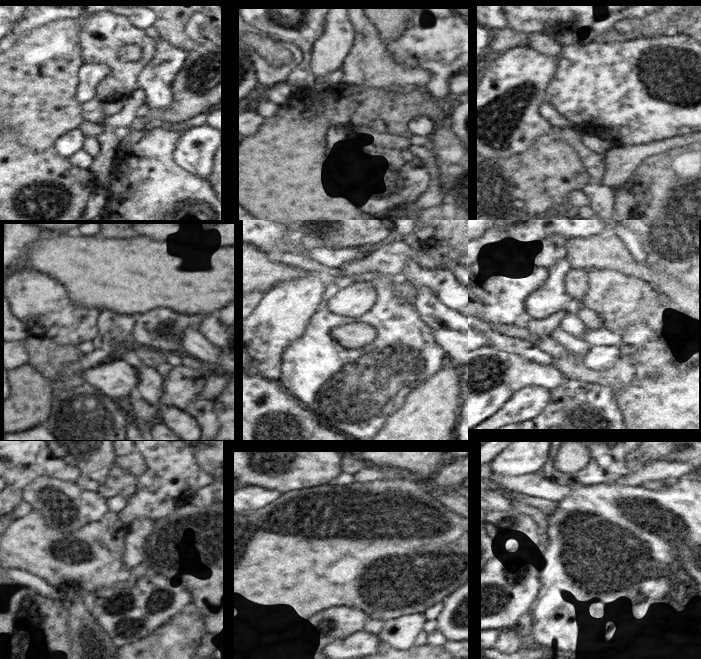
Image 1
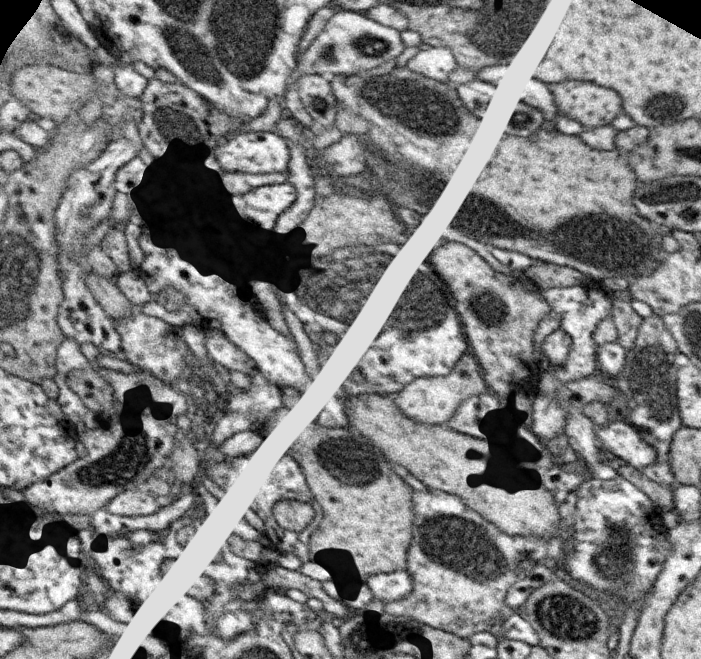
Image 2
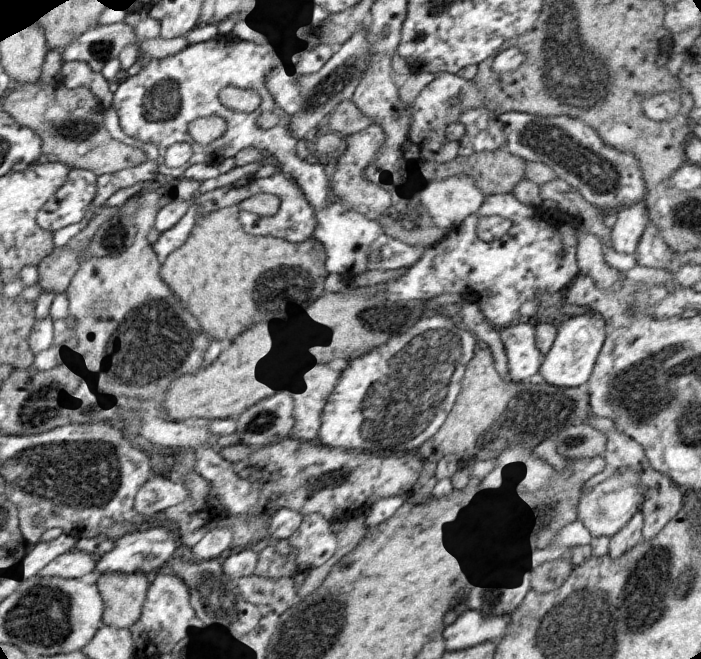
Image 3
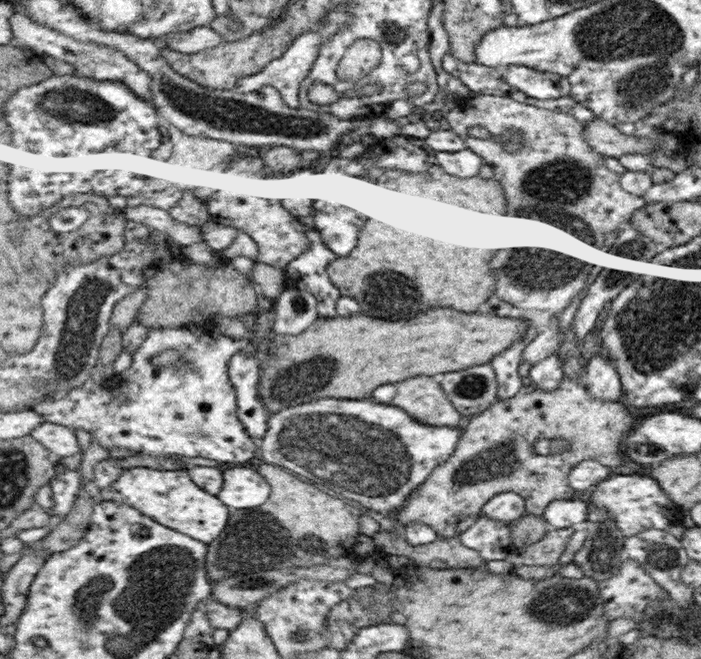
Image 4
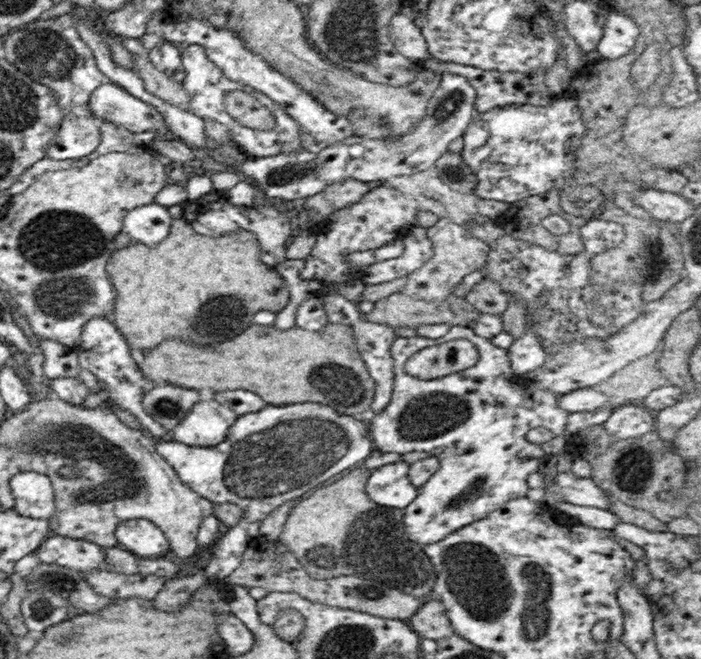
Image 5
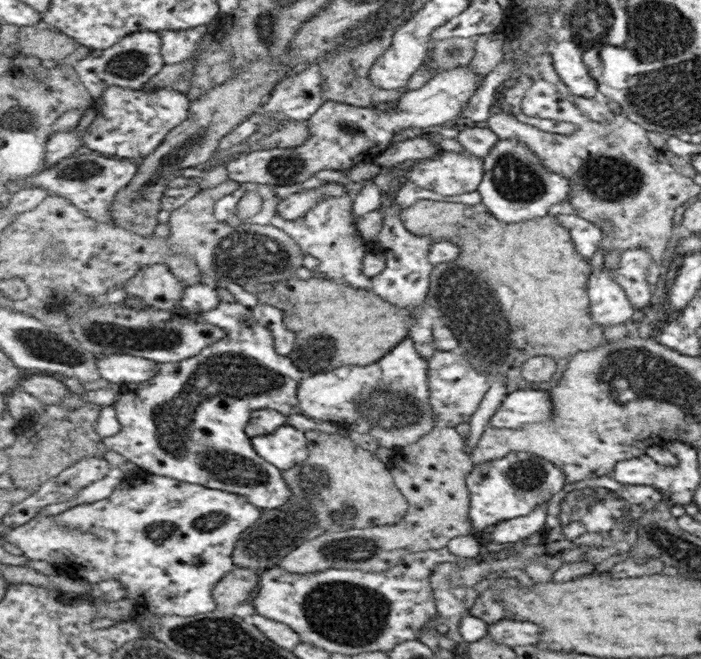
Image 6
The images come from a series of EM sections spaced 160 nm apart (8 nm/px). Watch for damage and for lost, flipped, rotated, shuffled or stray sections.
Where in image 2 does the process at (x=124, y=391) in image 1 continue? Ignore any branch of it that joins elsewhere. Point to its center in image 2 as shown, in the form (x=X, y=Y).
(x=623, y=439)

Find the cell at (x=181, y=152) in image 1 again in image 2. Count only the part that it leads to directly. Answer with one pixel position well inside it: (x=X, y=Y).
(x=399, y=583)

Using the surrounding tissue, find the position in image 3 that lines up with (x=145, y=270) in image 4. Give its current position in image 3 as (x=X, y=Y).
(x=481, y=148)

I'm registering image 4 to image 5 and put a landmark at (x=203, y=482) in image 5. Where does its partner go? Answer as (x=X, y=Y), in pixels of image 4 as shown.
(x=431, y=469)

